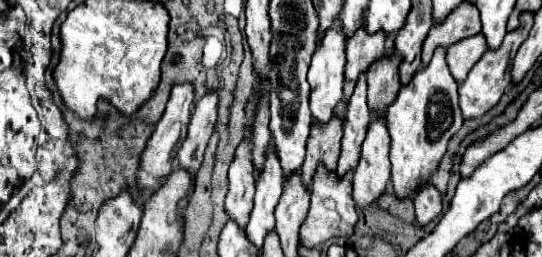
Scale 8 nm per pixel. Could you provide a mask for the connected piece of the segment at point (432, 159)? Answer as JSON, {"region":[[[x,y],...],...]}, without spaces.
{"region":[[[435,50],[431,62],[427,68],[417,70],[417,74],[413,76],[413,82],[409,82],[409,86],[403,86],[399,90],[397,100],[389,106],[387,110],[387,130],[391,136],[391,152],[389,152],[389,160],[391,160],[391,184],[393,184],[393,192],[395,198],[405,200],[405,198],[415,198],[417,192],[427,186],[431,182],[431,176],[437,172],[443,154],[447,152],[447,144],[451,140],[451,136],[461,128],[463,118],[461,118],[461,110],[459,110],[459,100],[457,100],[457,82],[453,82],[447,62],[445,62],[445,50]]]}

